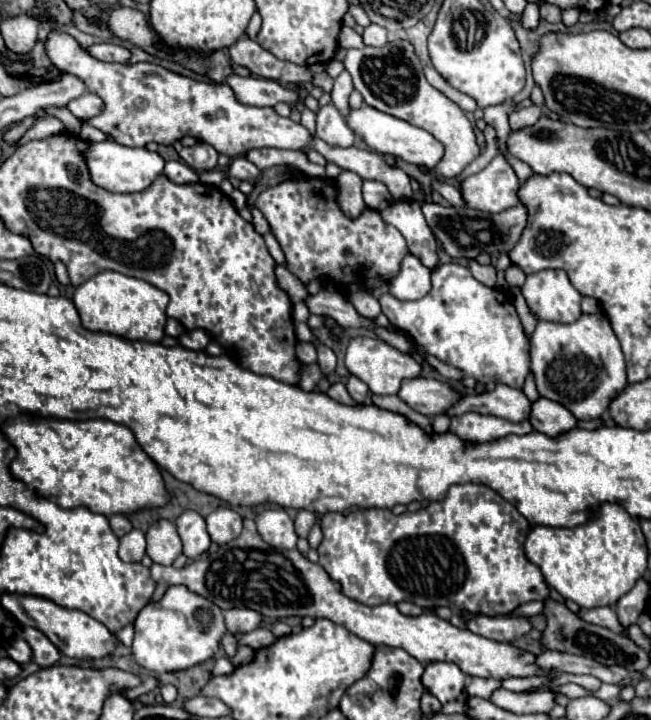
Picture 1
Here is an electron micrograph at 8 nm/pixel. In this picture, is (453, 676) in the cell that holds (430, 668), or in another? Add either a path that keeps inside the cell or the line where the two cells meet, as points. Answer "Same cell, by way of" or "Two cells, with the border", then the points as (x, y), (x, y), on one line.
Same cell, by way of (443, 669)

